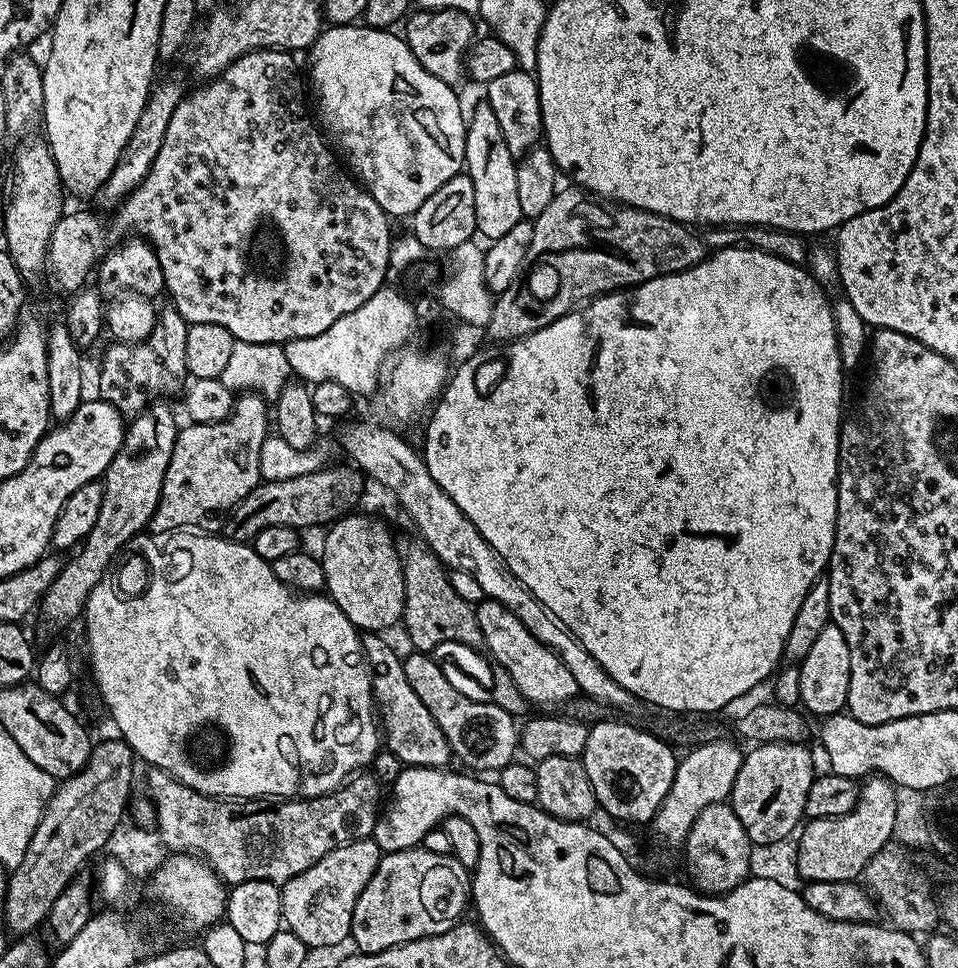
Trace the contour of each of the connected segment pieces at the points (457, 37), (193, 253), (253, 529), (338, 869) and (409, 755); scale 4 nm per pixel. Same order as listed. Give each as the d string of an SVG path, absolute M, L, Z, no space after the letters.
M453 8L416 10L407 17L402 35L414 58L418 58L418 62L422 62L422 66L430 70L434 78L453 86L460 86L460 83L466 80L468 48L478 36L475 23L477 24L477 21L469 13L459 12Z
M259 48L256 52L242 54L220 75L201 83L204 84L201 88L193 92L191 89L174 110L170 126L166 126L166 138L162 138L162 150L158 150L158 158L154 158L150 174L146 174L131 196L124 197L115 213L117 216L112 220L114 231L128 232L133 228L136 231L133 233L139 234L152 245L160 259L167 295L188 324L214 322L214 326L226 326L226 330L230 330L237 341L285 345L289 340L314 338L322 334L322 330L330 330L330 326L334 326L342 314L358 310L366 298L385 287L384 275L390 272L390 217L382 210L382 206L378 206L378 202L374 202L372 195L345 171L321 129L312 125L308 108L304 105L304 84L296 69L296 59L293 53L278 48Z
M325 466L319 472L311 472L302 478L269 480L262 482L230 513L231 539L241 542L255 541L266 526L290 526L297 530L312 528L315 524L331 525L341 516L351 513L364 492L365 477L355 467L331 468Z
M351 840L334 849L326 858L314 862L310 870L302 870L282 885L280 911L287 931L294 933L309 949L332 948L349 939L354 906L366 890L366 882L378 870L382 853L375 840Z
M380 634L363 637L364 654L372 671L372 694L382 725L382 740L387 751L395 754L410 768L448 768L453 763L452 747L442 734L442 726L434 722L434 714L422 706L422 698L414 694L414 686L406 678L401 653L396 653Z

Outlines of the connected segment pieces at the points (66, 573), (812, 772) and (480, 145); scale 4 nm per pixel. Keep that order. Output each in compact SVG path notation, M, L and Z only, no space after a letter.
M151 403L127 425L122 446L102 477L104 494L98 522L94 522L94 530L90 530L88 537L79 545L75 553L77 556L65 563L64 569L40 601L39 611L44 612L50 623L64 628L71 620L79 621L94 586L98 586L116 557L151 525L152 515L160 502L166 470L174 454L178 431L176 416L166 404Z
M758 744L749 749L744 752L738 778L734 778L730 803L753 845L777 842L786 838L790 830L805 819L806 794L810 794L810 786L818 775L818 769L812 765L812 752L804 744Z
M480 102L480 105L473 110L472 116L470 112L466 120L464 130L464 168L470 178L470 182L474 182L476 230L481 237L485 236L485 241L491 242L502 238L502 234L507 234L520 219L523 219L518 201L516 161L517 157L512 156L510 150L506 147L506 138L502 138L502 126L498 126L498 114L494 114L494 110L490 110L487 102Z

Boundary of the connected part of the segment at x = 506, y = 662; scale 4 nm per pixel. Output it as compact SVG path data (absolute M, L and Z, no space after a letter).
M481 599L481 604L475 605L476 617L478 618L478 626L482 630L484 635L484 648L487 651L492 651L492 656L496 659L495 663L499 667L504 668L510 674L510 678L513 680L514 685L518 686L518 690L522 692L525 698L528 700L529 705L538 707L540 710L556 710L559 704L567 705L569 702L576 700L581 695L580 688L577 682L574 682L574 677L570 674L570 671L563 665L559 655L553 652L551 649L543 645L542 642L534 638L526 626L514 616L504 605L500 605L499 602L491 599Z

